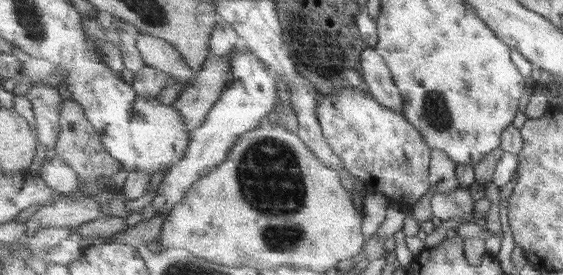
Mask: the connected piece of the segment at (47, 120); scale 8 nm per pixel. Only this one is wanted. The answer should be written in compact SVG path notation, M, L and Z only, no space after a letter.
M34 85L27 97L34 105L36 131L41 144L47 149L56 149L62 135L63 95L56 87Z

